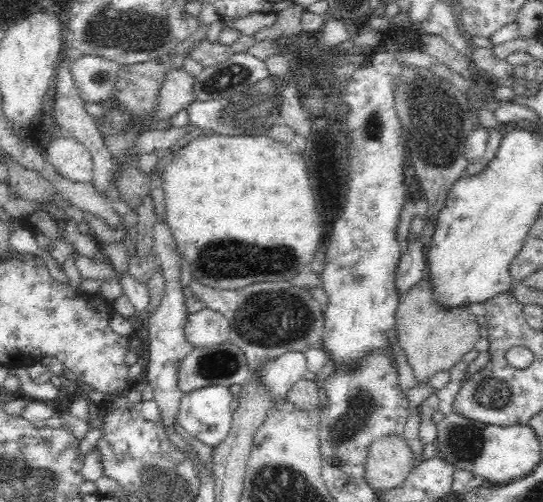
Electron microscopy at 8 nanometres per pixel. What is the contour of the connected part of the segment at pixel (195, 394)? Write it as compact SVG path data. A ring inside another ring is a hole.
M207 385L207 387L195 389L182 396L178 409L178 423L197 441L215 449L224 441L230 431L233 412L229 405L233 399L235 396L227 386Z

